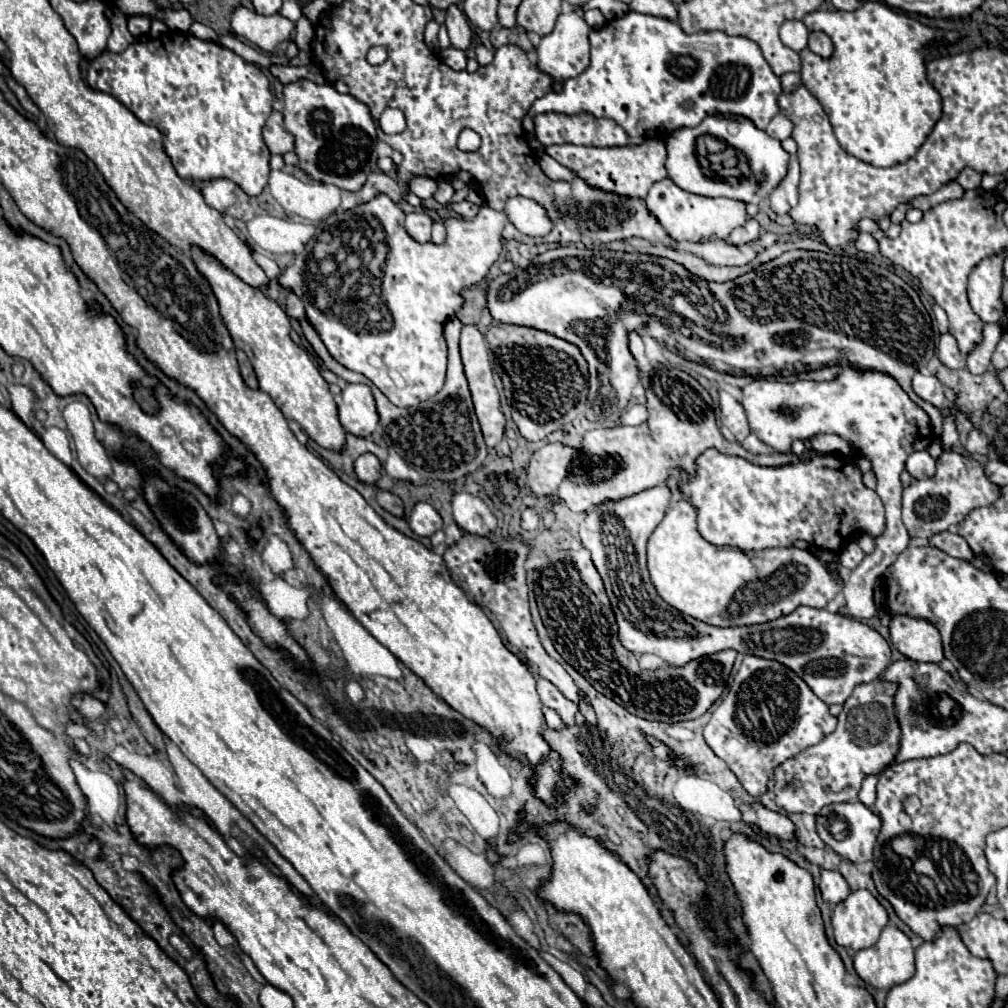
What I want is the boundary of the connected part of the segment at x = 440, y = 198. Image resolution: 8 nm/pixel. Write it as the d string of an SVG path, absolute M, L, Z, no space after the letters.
M440 180L440 182L438 182L438 192L434 194L434 200L436 200L438 204L448 204L450 198L452 198L452 194L454 194L454 188L452 188L446 180Z

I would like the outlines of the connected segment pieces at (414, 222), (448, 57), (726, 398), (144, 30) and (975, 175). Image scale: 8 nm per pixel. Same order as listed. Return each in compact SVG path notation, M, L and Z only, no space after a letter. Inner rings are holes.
M410 212L406 214L406 232L420 244L430 242L432 232L432 218L426 212Z
M454 46L450 48L442 48L440 50L440 58L454 70L464 70L466 68L466 52L464 50L458 50Z
M720 392L720 412L722 412L722 424L736 436L738 442L742 442L750 434L742 404L728 392Z
M130 16L128 18L128 30L134 36L148 34L148 30L150 30L150 18L146 18L146 16Z
M964 168L964 170L958 174L956 182L958 182L964 190L976 190L976 188L980 186L980 178L982 178L980 172L976 172L976 170L972 170L972 168Z

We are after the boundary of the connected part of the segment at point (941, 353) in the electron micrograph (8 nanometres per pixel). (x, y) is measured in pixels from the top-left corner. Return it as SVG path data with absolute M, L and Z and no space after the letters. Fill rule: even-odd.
M944 334L940 338L940 346L938 346L938 358L944 366L948 368L964 368L966 366L966 360L964 356L960 354L960 348L958 348L958 342L952 334Z

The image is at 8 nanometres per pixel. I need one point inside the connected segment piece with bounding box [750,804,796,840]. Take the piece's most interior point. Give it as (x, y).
(778, 825)

